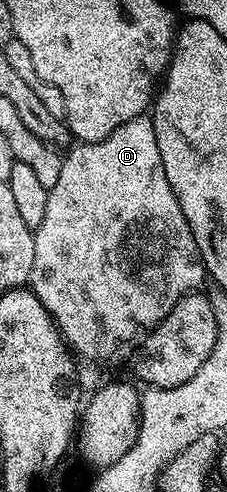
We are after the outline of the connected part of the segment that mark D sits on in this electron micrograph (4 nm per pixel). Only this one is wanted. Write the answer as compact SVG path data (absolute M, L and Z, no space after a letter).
M141 115L130 119L130 123L122 123L122 127L118 127L109 137L98 143L73 144L63 154L63 158L58 183L54 183L54 187L48 189L46 215L40 226L34 230L34 267L30 271L30 288L34 295L38 295L42 307L46 307L52 321L60 330L61 337L77 358L108 361L111 357L119 355L120 348L127 341L134 340L136 336L139 338L145 331L155 329L158 323L162 323L162 319L166 319L166 315L170 315L170 311L183 297L201 288L200 284L206 281L204 260L198 251L198 243L194 243L194 231L190 231L190 223L186 223L186 215L182 215L182 207L178 207L178 199L170 187L170 179L166 179L166 167L162 167L162 151L158 151L158 139L154 139L154 123L151 116Z

